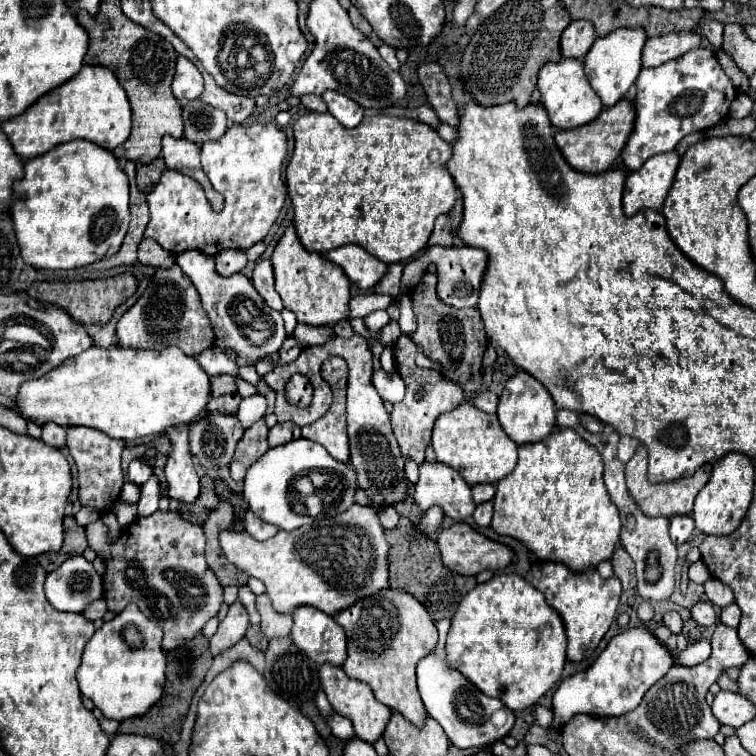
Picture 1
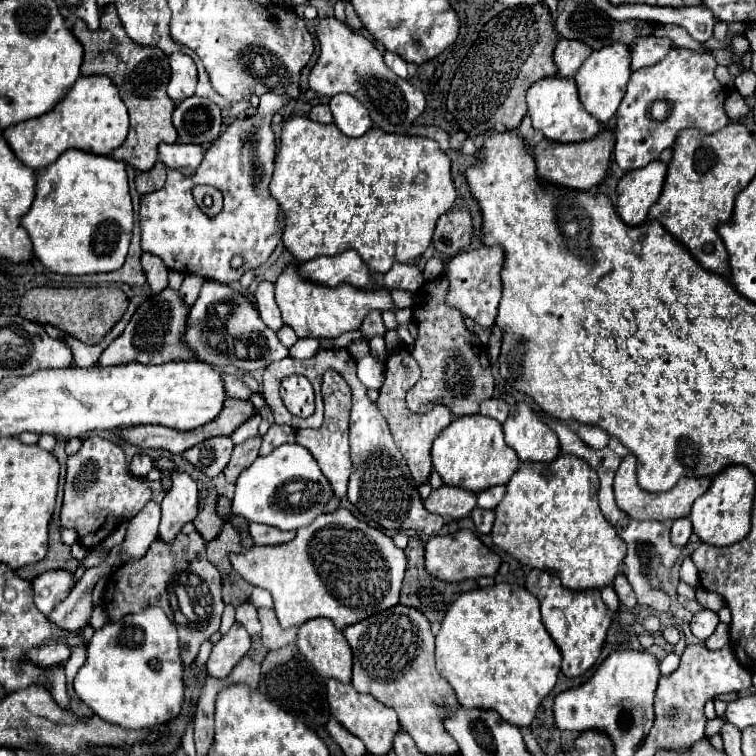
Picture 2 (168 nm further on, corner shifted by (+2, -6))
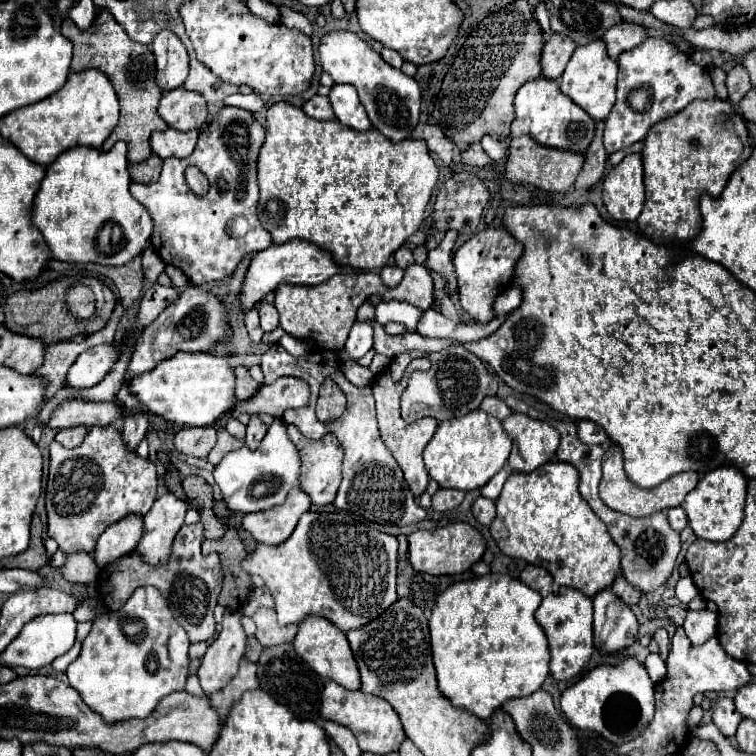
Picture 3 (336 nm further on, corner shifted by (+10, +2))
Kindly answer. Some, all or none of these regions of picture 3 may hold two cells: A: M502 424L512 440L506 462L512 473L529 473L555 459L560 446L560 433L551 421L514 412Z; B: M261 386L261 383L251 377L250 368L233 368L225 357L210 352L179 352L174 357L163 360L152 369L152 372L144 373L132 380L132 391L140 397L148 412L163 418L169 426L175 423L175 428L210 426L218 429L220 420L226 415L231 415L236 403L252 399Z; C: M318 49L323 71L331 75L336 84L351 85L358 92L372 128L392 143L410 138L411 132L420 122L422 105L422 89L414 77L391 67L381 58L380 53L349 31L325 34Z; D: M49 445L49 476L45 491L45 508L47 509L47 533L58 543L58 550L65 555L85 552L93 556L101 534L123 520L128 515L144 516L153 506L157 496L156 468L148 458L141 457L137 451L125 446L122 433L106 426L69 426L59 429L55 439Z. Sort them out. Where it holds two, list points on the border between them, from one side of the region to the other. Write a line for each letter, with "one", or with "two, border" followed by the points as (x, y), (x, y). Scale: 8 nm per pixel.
A: one
B: two, border (234, 368), (235, 395), (238, 401)
C: one
D: two, border (90, 428), (82, 442), (74, 448), (67, 448), (56, 440), (54, 441)

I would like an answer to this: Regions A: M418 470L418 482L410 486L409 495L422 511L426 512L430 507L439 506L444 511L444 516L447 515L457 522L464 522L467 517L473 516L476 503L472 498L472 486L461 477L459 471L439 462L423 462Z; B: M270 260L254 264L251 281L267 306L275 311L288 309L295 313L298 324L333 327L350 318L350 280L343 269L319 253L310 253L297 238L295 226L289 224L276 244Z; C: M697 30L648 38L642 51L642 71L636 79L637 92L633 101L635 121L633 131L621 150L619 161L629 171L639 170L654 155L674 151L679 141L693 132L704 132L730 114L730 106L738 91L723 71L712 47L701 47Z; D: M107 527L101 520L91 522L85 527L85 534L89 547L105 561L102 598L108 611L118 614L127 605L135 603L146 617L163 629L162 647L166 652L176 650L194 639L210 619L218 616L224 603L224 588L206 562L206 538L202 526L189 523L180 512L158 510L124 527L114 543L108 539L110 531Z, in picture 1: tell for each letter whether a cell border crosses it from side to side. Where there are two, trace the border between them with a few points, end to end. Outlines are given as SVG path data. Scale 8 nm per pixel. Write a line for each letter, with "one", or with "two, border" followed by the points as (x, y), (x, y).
A: one
B: two, border (270, 260), (273, 269), (274, 290), (280, 297), (284, 308)
C: two, border (700, 46), (657, 66), (642, 68)
D: one

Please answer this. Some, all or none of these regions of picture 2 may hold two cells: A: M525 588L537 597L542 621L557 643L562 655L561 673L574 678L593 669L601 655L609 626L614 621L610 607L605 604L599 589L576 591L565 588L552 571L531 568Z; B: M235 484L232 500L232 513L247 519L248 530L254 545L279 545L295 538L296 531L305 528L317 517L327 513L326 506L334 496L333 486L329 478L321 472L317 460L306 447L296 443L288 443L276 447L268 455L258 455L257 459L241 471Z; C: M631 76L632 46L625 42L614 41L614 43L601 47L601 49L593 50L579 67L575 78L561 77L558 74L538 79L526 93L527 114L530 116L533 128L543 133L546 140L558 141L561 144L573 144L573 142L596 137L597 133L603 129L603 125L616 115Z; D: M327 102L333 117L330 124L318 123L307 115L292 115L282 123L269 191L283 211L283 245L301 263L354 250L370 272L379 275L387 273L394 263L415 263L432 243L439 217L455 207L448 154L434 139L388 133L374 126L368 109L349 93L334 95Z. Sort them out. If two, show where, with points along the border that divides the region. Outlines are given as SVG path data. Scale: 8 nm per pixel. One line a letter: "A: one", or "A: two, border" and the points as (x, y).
A: one
B: two, border (248, 522), (260, 522), (281, 530), (293, 530), (295, 532)
C: two, border (574, 78), (580, 102), (602, 125)
D: two, border (332, 122), (347, 136), (352, 137), (361, 136), (373, 126)

